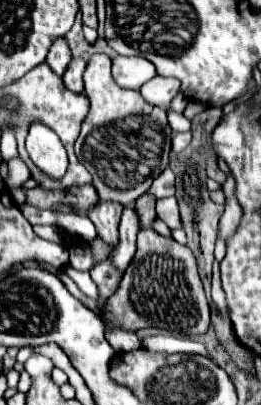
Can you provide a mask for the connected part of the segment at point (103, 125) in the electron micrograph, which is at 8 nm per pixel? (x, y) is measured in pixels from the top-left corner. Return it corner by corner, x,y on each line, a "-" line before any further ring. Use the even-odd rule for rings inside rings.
93,54
87,62
85,70
85,96
91,102
91,110
83,122
81,136
75,142
75,152
79,162
91,172
93,186
99,194
99,198
119,202
123,206
135,202
139,196
143,196
151,182
167,168
169,164
169,152
171,152
171,138
173,130
167,124
167,114
159,106
151,106
143,100
139,92
119,88
111,76
111,60
105,54

